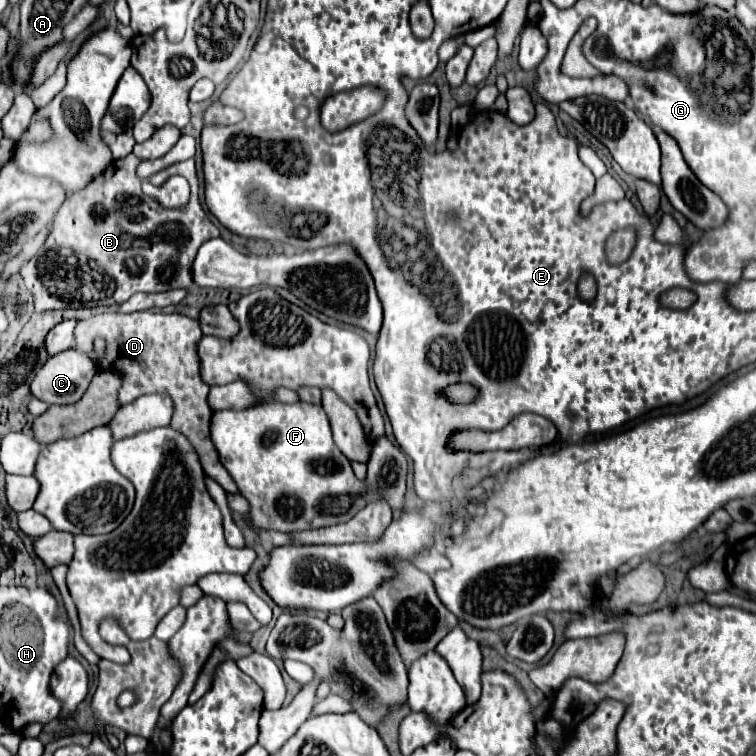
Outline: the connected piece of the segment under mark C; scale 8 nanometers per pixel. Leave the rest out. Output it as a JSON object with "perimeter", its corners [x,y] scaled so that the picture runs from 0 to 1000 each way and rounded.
{"perimeter":[[[93,460],[63,474],[42,503],[40,516],[63,534],[98,534],[111,524],[127,492],[127,481],[114,466]]]}

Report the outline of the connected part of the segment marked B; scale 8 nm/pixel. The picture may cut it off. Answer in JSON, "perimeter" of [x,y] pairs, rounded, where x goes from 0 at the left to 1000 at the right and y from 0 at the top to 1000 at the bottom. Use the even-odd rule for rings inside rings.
{"perimeter":[[[177,204],[151,212],[135,233],[124,235],[111,251],[101,254],[79,272],[58,331],[50,331],[50,336],[26,357],[50,413],[151,405],[167,399],[180,386],[249,384],[257,378],[254,349],[259,333],[272,317],[288,312],[288,302],[265,272],[259,214],[257,209],[233,214],[198,235],[201,243],[214,246],[225,233],[243,233],[251,243],[251,270],[246,272],[246,280],[214,275],[201,259],[193,259],[180,235],[183,217],[185,212]],[[79,328],[95,331],[95,347],[77,347]]]}

